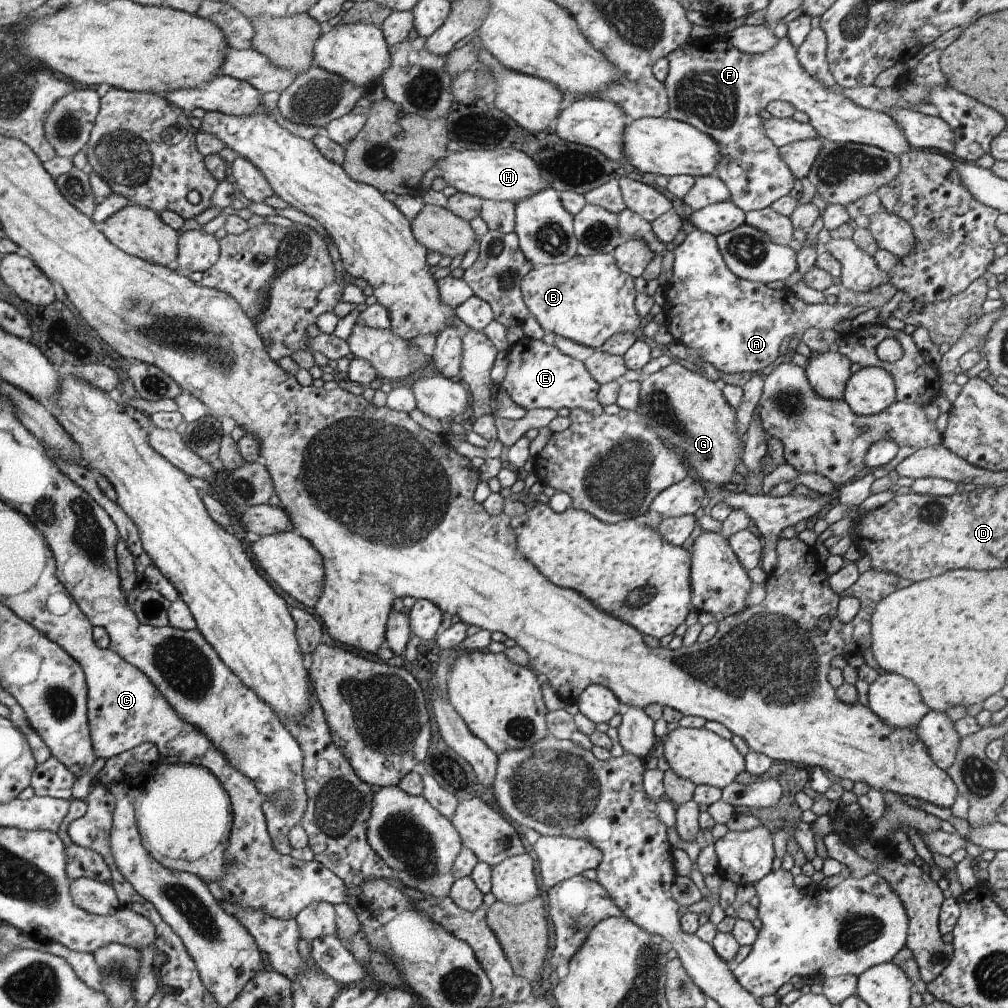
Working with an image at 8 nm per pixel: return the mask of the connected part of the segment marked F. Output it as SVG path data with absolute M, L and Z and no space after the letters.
M713 34L709 38L695 39L683 44L679 50L672 51L667 56L669 71L663 82L667 87L670 108L667 116L676 120L694 125L705 132L720 144L724 156L738 158L744 152L754 152L758 146L766 144L772 146L773 141L767 135L763 125L762 110L768 108L775 101L786 101L795 106L796 110L806 112L810 117L811 125L818 131L820 139L830 139L837 143L856 143L872 145L891 152L897 157L910 149L905 138L903 128L894 117L888 113L868 110L859 107L843 93L834 92L819 80L812 78L805 71L797 59L797 48L783 37L778 44L767 53L743 53L738 47L726 40L726 37Z

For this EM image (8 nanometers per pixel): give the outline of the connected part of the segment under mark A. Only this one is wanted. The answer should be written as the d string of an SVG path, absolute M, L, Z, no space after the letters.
M695 229L691 234L689 234L682 244L673 250L673 253L674 263L673 275L669 282L670 290L668 290L667 298L662 304L665 314L665 324L669 332L672 334L675 342L684 344L686 347L692 347L693 349L696 349L699 352L699 357L702 357L702 360L710 362L710 364L713 364L715 368L722 373L756 373L756 370L760 370L760 368L766 368L766 366L770 366L770 364L776 360L776 356L778 356L778 352L780 352L780 346L784 344L784 340L786 340L786 338L796 335L798 331L804 332L809 328L833 329L838 323L846 324L848 322L847 316L854 308L851 304L843 305L838 301L836 301L836 303L833 305L826 302L818 305L809 305L802 302L802 299L798 300L794 292L792 294L788 294L788 292L786 292L784 289L781 289L780 292L778 292L778 290L770 290L768 286L764 286L764 283L755 283L754 281L747 281L743 277L736 276L735 273L733 273L731 269L727 267L727 263L723 259L722 252L720 252L720 248L718 247L717 238L712 233L701 231L700 229Z

